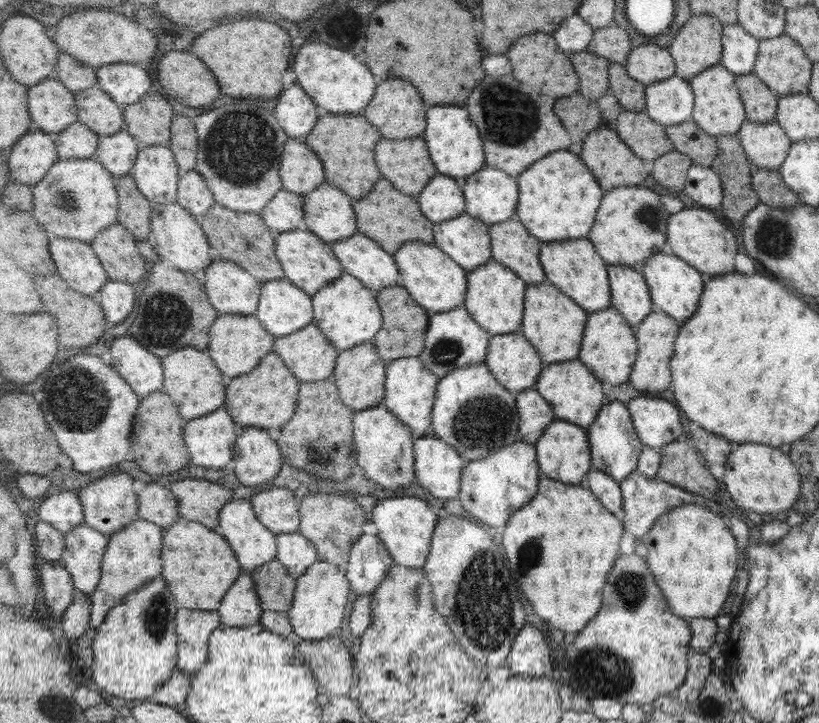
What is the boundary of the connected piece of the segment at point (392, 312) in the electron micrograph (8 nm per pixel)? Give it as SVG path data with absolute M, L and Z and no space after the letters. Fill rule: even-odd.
M402 285L381 289L375 295L384 315L384 325L372 340L376 344L380 357L388 364L398 358L420 356L426 345L426 334L432 313L421 306Z

